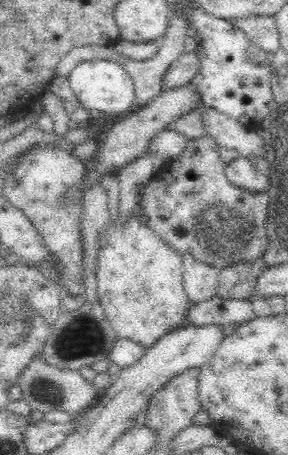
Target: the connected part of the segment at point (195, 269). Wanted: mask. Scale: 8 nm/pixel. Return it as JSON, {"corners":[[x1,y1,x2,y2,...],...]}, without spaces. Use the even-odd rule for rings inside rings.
{"corners":[[181,254,181,267,184,290,190,302,200,302,217,294,218,268,197,260,192,254]]}

